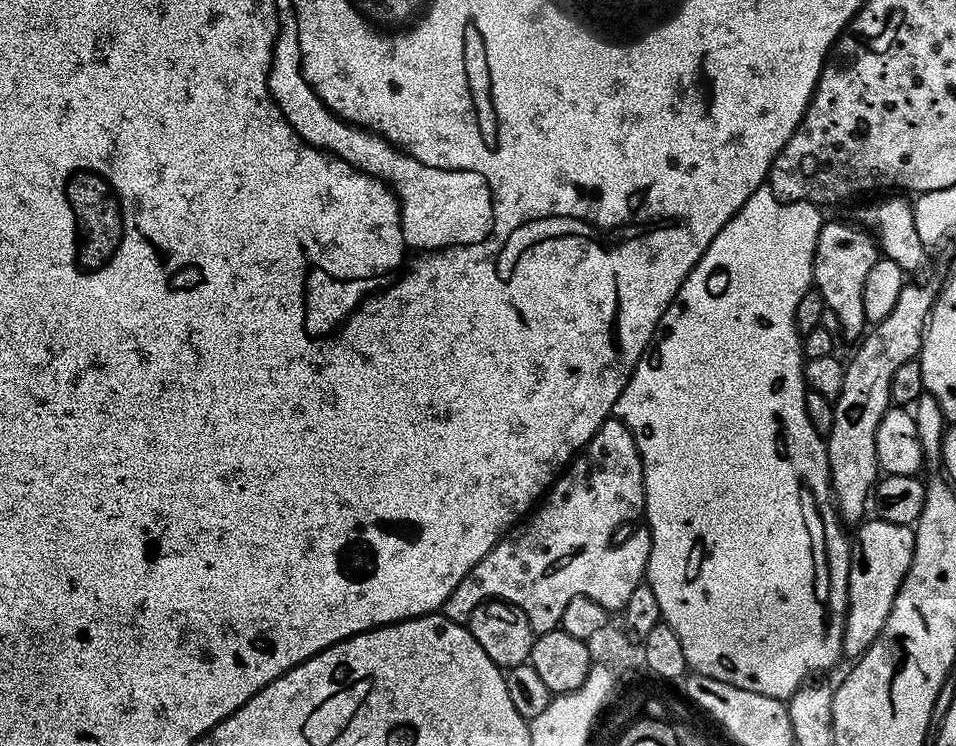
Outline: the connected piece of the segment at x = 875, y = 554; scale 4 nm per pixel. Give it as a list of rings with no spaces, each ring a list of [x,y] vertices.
[[[873,518],[873,520],[867,519],[856,531],[856,536],[853,535],[851,541],[851,550],[848,554],[848,559],[850,562],[848,564],[848,596],[846,595],[846,615],[844,617],[844,639],[845,641],[850,642],[853,657],[859,658],[864,651],[868,649],[870,645],[878,638],[878,634],[882,634],[882,626],[886,626],[886,618],[890,614],[890,606],[894,606],[894,598],[898,594],[898,590],[902,586],[904,581],[904,575],[910,570],[910,562],[913,560],[913,548],[915,538],[915,531],[911,525],[900,525],[898,523],[888,522],[886,520],[881,520],[879,518]]]

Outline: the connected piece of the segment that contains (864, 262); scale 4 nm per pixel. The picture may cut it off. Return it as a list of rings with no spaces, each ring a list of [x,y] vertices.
[[[821,223],[812,263],[815,291],[822,294],[824,307],[831,319],[833,316],[840,323],[839,335],[844,335],[851,342],[859,341],[869,327],[866,310],[862,306],[862,286],[866,286],[866,274],[870,274],[874,262],[882,256],[876,237],[871,231],[860,228],[852,224]]]

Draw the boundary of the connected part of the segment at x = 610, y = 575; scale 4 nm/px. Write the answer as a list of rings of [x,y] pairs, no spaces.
[[[609,418],[602,422],[602,426],[598,426],[594,438],[590,438],[587,446],[564,469],[563,473],[556,477],[556,483],[548,489],[539,507],[527,518],[521,520],[519,524],[509,528],[507,534],[488,551],[486,558],[482,558],[482,562],[478,562],[478,566],[474,566],[474,570],[470,575],[462,578],[462,582],[458,582],[458,586],[454,586],[454,594],[450,594],[450,598],[446,598],[442,615],[451,620],[464,622],[467,621],[471,611],[480,603],[486,600],[503,600],[520,607],[525,612],[526,618],[529,619],[530,626],[534,632],[539,634],[559,629],[566,606],[569,605],[572,598],[578,598],[579,596],[592,599],[606,608],[609,613],[619,613],[626,606],[626,602],[630,598],[630,593],[633,592],[634,586],[645,579],[651,549],[652,534],[648,531],[648,521],[644,515],[644,467],[640,461],[638,446],[634,442],[632,431],[621,420]]]

